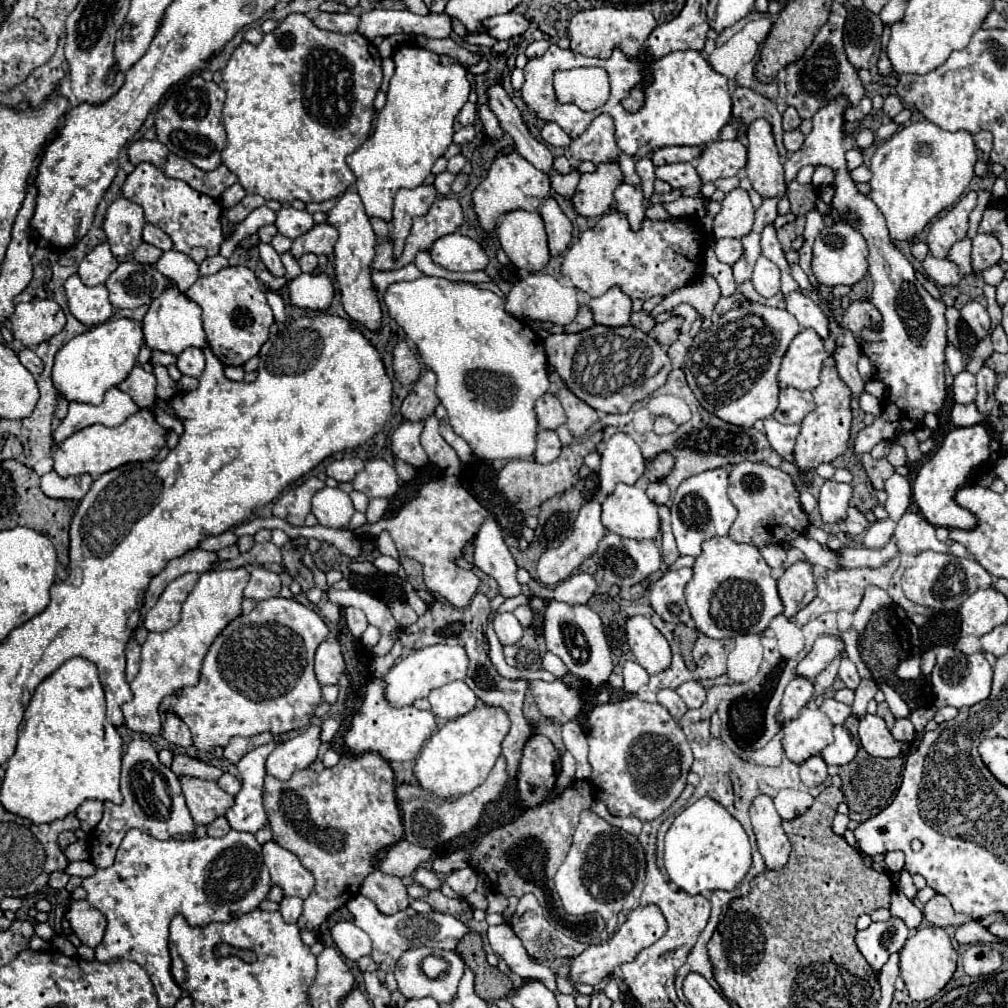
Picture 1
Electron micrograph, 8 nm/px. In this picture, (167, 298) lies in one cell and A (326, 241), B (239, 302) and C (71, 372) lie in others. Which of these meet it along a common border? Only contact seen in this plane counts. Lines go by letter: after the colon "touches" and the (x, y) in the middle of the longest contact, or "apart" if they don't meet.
A: apart
B: touches (201, 316)
C: touches (142, 332)

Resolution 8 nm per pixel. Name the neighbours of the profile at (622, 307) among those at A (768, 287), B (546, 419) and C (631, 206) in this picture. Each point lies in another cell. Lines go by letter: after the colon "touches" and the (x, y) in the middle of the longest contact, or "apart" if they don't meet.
A: apart
B: apart
C: apart

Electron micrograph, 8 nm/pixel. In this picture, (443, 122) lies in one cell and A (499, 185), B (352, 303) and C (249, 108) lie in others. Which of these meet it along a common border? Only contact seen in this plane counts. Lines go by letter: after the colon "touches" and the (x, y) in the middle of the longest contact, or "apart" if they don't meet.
A: apart
B: touches (361, 201)
C: touches (356, 150)

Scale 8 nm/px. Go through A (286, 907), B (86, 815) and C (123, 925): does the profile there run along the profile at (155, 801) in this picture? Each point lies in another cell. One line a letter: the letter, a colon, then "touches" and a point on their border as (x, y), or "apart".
A: apart
B: touches (99, 820)
C: touches (150, 836)

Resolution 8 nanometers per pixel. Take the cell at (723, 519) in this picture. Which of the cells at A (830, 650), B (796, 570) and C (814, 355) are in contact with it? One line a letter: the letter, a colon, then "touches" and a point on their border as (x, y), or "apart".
A: apart
B: apart
C: apart

